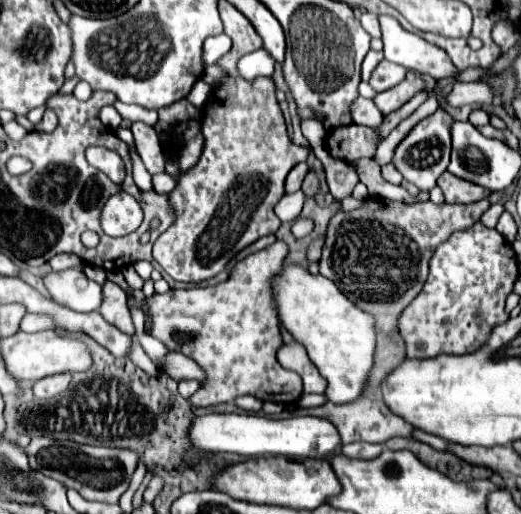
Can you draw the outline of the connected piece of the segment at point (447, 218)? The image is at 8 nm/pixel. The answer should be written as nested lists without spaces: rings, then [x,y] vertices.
[[[369,197],[365,199],[363,207],[331,217],[325,233],[319,273],[329,277],[359,309],[375,317],[375,363],[365,385],[365,395],[373,387],[377,387],[385,379],[385,375],[393,371],[405,357],[403,339],[399,339],[395,323],[399,319],[399,313],[423,289],[429,271],[429,259],[435,247],[447,241],[453,231],[467,229],[475,221],[479,221],[489,205],[491,203],[487,199],[469,205],[435,205],[431,201],[405,205],[399,201]]]

